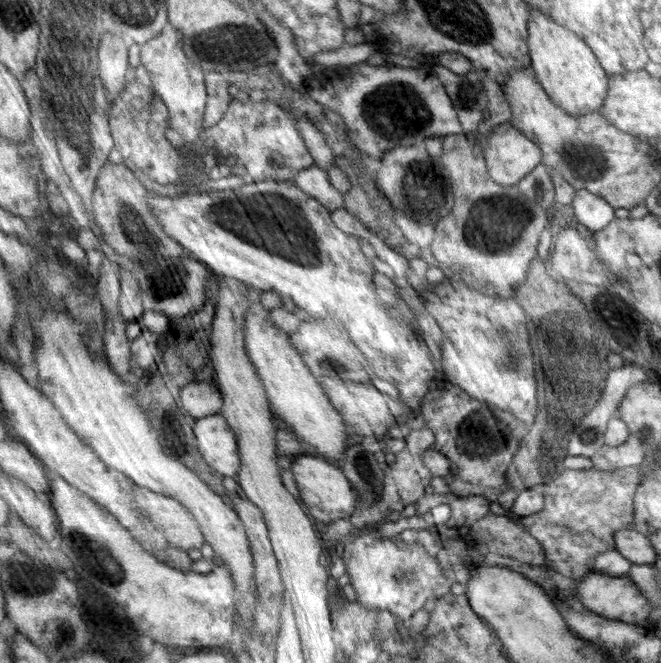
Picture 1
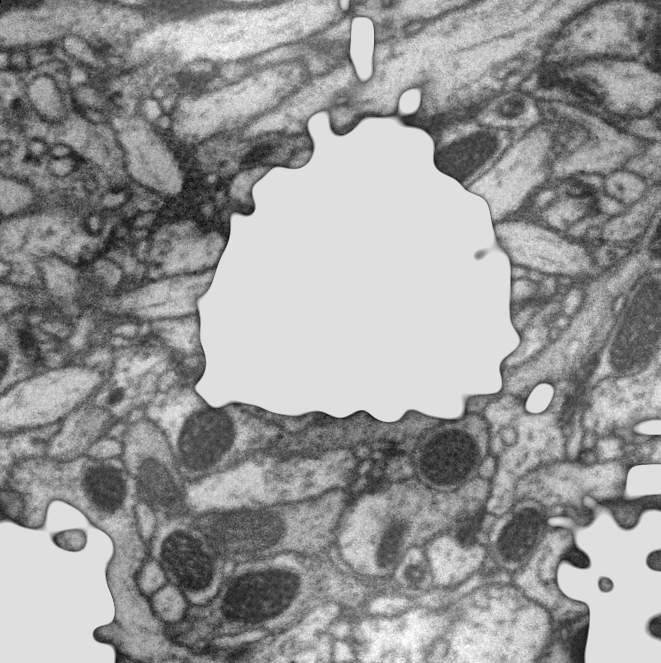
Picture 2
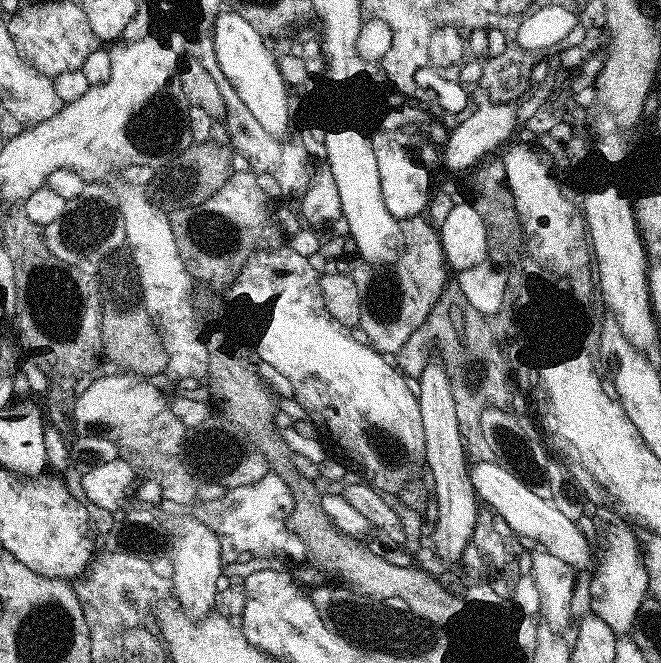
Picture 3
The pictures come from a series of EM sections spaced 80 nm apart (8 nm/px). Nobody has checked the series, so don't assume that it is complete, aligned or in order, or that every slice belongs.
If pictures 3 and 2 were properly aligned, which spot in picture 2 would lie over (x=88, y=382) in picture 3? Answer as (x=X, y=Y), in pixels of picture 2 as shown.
(x=340, y=560)

